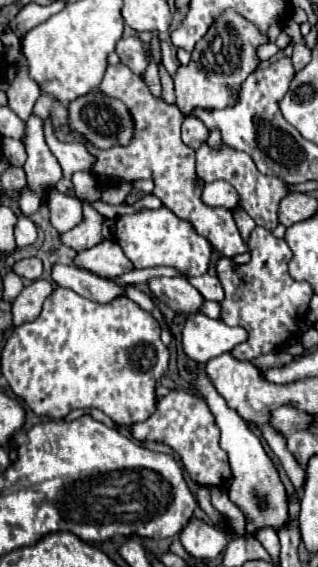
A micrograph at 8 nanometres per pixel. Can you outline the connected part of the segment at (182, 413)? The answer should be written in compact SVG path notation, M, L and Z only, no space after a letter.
M170 391L166 397L158 399L156 411L146 421L132 425L132 435L138 441L158 441L172 447L180 455L192 481L198 485L216 487L230 479L228 457L218 445L220 431L202 397L196 397L188 391Z

